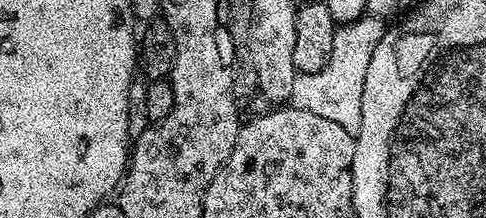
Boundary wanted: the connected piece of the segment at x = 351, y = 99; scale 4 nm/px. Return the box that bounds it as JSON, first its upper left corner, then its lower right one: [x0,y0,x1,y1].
[290,16,386,136]

